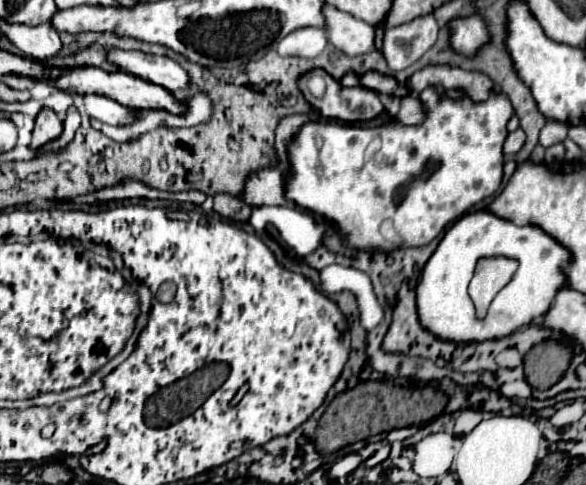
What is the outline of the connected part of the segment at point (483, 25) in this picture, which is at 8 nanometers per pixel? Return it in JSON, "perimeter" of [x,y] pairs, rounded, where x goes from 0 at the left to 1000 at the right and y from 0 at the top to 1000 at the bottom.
{"perimeter":[[[783,33],[759,49],[766,62],[766,95],[787,115],[807,120],[834,91],[834,45],[828,33]]]}

